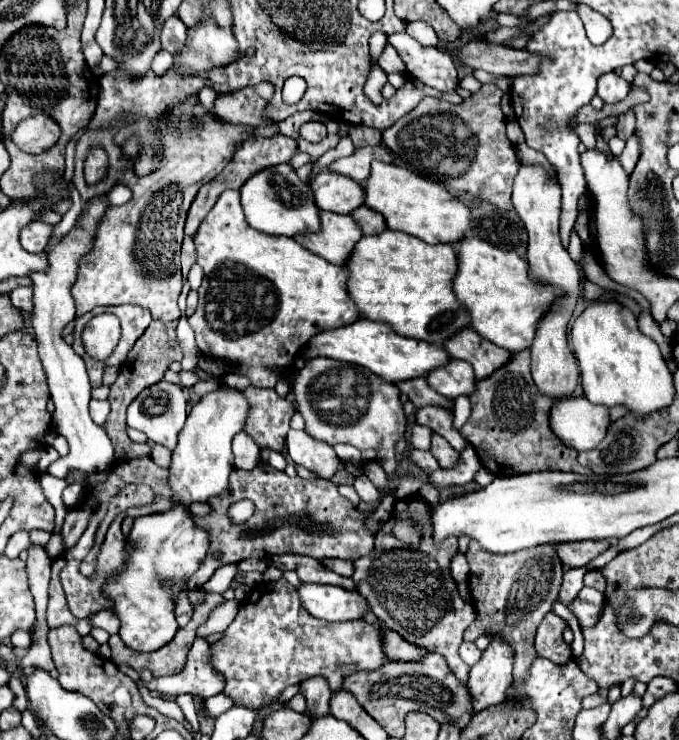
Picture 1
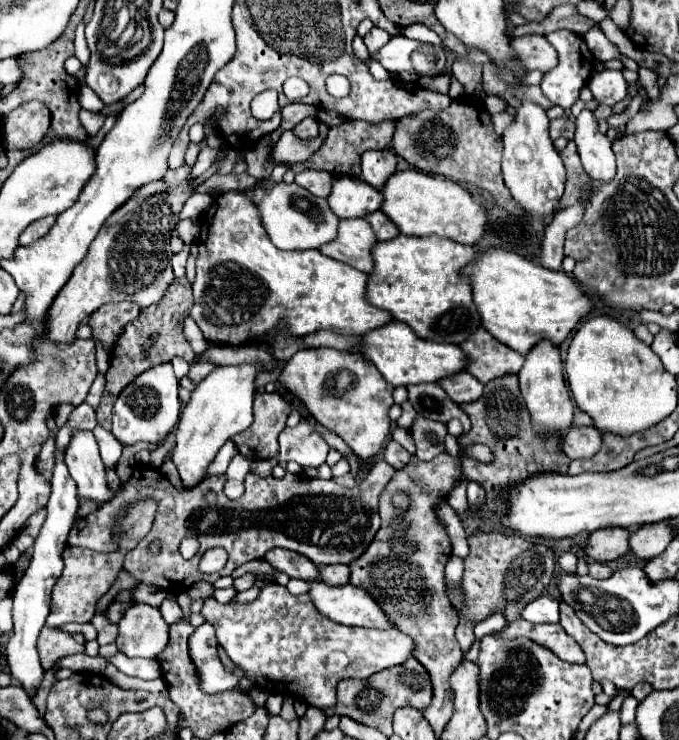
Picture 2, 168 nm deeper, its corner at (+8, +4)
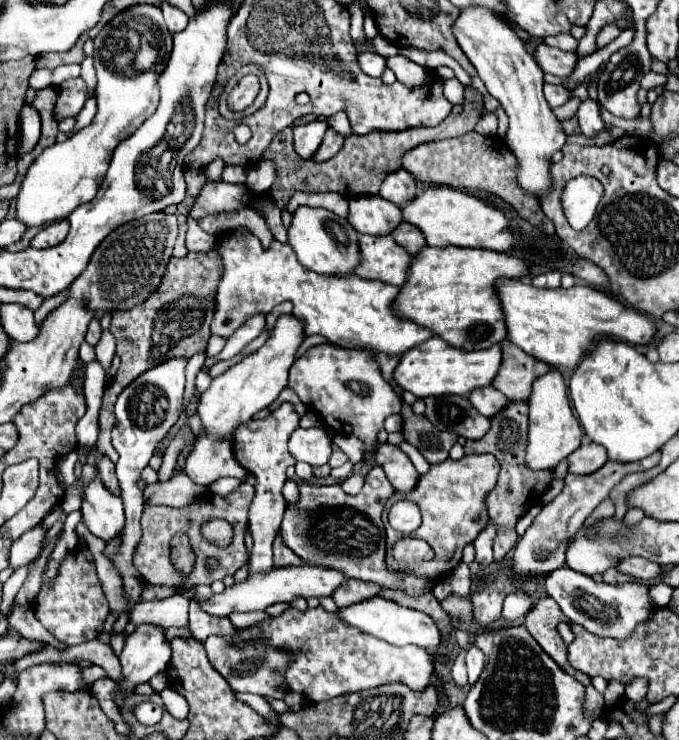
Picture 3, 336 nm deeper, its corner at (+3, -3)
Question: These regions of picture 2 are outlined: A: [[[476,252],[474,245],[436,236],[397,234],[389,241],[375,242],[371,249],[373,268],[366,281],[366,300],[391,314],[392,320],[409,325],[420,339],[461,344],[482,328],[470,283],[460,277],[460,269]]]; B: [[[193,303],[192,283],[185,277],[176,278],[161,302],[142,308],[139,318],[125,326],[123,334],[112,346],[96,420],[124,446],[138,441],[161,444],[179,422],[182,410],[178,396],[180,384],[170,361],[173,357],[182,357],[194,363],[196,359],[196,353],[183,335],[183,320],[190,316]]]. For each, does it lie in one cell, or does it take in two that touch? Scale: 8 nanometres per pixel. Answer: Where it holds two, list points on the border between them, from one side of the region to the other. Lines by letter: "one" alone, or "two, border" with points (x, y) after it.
A: one
B: two, border (170, 362), (157, 364), (141, 372), (119, 392), (111, 409), (112, 431)

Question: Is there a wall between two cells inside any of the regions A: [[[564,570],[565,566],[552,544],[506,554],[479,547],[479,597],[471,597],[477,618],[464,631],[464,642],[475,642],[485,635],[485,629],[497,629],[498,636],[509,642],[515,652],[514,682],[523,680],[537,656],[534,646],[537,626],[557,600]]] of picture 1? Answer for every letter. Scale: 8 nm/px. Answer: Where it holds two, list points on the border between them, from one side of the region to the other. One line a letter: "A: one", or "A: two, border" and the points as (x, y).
A: one

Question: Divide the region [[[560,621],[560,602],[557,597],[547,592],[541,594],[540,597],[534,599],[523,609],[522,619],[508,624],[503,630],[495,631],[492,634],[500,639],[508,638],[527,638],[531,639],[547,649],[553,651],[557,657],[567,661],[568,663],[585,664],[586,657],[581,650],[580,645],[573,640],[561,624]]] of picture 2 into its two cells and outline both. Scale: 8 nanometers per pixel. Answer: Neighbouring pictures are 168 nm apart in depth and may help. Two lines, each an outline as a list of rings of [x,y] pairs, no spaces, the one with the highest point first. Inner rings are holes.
[[[544,592],[523,609],[522,618],[535,624],[559,624],[560,602]]]
[[[522,618],[492,634],[500,639],[531,639],[568,663],[585,664],[586,657],[580,645],[563,630],[561,624],[535,624]]]

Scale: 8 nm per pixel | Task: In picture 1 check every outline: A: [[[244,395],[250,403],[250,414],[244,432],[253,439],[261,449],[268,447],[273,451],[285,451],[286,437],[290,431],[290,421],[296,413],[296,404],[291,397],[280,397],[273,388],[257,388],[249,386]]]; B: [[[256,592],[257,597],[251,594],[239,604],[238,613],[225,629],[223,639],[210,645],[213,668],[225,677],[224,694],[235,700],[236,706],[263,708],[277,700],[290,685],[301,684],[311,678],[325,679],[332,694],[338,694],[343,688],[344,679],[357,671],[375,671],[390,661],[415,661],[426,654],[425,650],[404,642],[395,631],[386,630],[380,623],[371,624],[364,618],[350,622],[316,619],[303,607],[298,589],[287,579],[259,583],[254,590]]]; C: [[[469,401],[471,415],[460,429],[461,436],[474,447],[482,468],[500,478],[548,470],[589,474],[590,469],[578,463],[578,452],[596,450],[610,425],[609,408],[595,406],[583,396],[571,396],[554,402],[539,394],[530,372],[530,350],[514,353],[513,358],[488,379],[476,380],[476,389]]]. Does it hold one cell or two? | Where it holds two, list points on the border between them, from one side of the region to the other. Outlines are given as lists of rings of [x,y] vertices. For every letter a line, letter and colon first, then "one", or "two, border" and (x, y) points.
A: one
B: two, border (382, 626), (381, 628), (384, 631), (384, 649), (390, 660)
C: two, border (554, 402), (549, 411), (550, 428), (568, 447), (573, 448), (577, 452)

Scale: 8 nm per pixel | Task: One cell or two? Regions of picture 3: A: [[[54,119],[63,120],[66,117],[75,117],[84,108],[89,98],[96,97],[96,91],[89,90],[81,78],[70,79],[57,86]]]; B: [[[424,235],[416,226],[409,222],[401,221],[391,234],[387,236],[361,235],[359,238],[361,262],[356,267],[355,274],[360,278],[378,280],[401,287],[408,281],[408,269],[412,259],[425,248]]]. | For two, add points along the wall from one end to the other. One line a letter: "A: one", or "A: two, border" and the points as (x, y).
A: one
B: two, border (389, 235), (401, 246), (413, 256)

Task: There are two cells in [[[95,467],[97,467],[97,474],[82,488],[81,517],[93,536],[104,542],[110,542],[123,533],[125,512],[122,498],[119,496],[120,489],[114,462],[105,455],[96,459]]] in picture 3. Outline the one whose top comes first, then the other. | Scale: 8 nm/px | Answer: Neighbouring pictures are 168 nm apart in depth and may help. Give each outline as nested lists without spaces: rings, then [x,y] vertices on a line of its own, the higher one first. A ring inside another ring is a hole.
[[[102,456],[102,458],[96,459],[95,467],[97,467],[97,474],[99,474],[101,481],[111,493],[119,495],[119,483],[115,472],[115,464],[108,458],[108,456]]]
[[[99,474],[82,488],[81,517],[91,534],[104,542],[123,533],[125,512],[122,498],[104,486]]]

